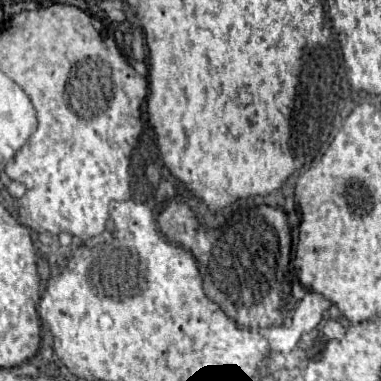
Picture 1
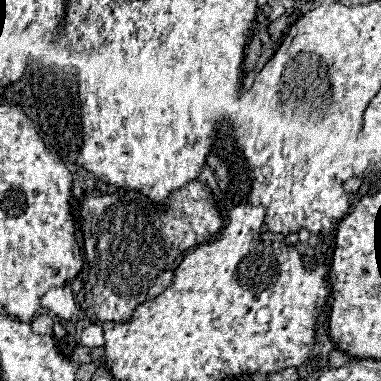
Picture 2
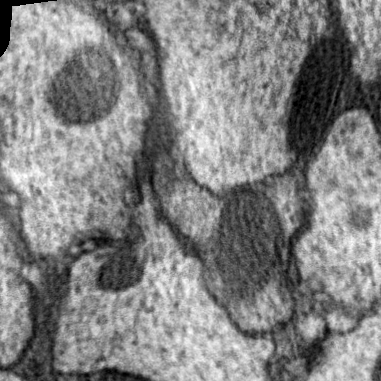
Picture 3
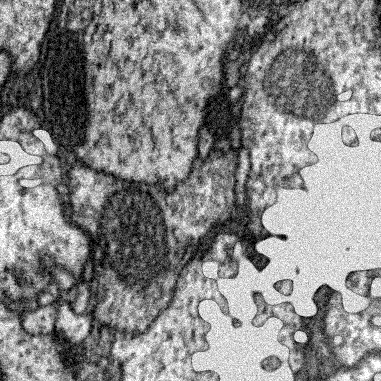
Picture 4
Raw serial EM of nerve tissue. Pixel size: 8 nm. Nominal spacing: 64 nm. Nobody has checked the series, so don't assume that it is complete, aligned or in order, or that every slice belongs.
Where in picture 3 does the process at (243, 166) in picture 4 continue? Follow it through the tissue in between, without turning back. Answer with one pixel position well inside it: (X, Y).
(137, 308)

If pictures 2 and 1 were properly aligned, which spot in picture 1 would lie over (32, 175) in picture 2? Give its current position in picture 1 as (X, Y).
(342, 177)

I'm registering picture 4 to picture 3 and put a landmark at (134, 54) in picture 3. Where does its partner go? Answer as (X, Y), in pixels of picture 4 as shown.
(250, 59)

